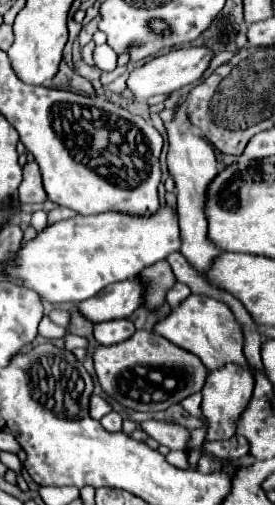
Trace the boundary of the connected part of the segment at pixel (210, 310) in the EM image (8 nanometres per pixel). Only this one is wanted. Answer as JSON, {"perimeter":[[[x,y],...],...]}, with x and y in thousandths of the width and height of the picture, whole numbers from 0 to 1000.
{"perimeter":[[[695,580],[644,608],[629,608],[622,620],[607,628],[593,628],[556,648],[556,655],[593,663],[600,671],[615,671],[622,679],[724,703],[760,735],[775,735],[782,727],[804,727],[811,719],[833,719],[833,715],[869,719],[869,723],[898,723],[898,711],[884,703],[876,644],[855,636],[840,612],[811,596],[789,596],[775,588]]]}

